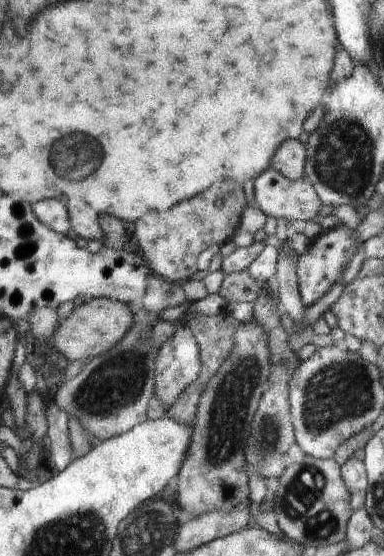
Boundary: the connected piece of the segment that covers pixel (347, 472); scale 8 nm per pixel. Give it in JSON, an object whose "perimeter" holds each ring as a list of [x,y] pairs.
{"perimeter":[[[352,455],[341,466],[341,477],[349,491],[349,503],[353,510],[364,507],[368,488],[367,471],[364,462]]]}

